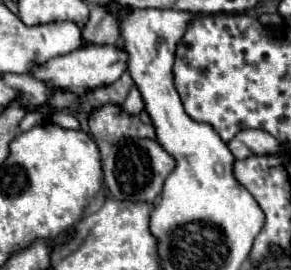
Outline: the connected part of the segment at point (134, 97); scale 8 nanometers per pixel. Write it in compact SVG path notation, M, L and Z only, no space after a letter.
M135 85L130 90L122 106L123 109L130 115L138 115L143 110L143 99Z

